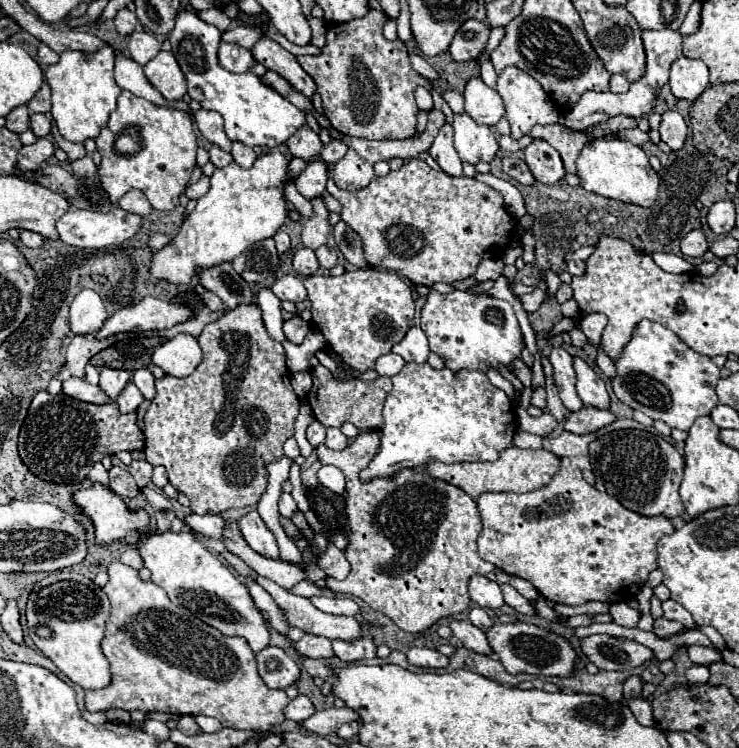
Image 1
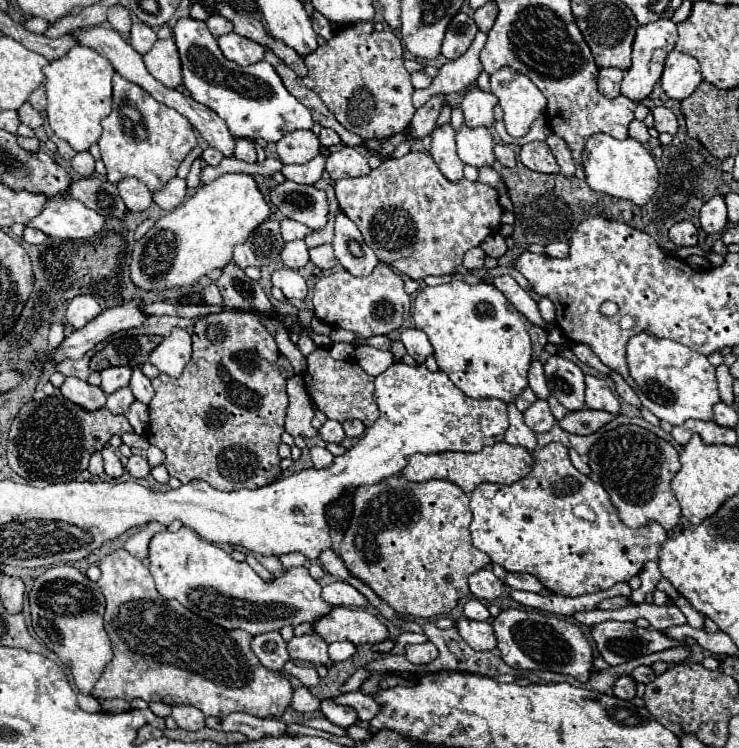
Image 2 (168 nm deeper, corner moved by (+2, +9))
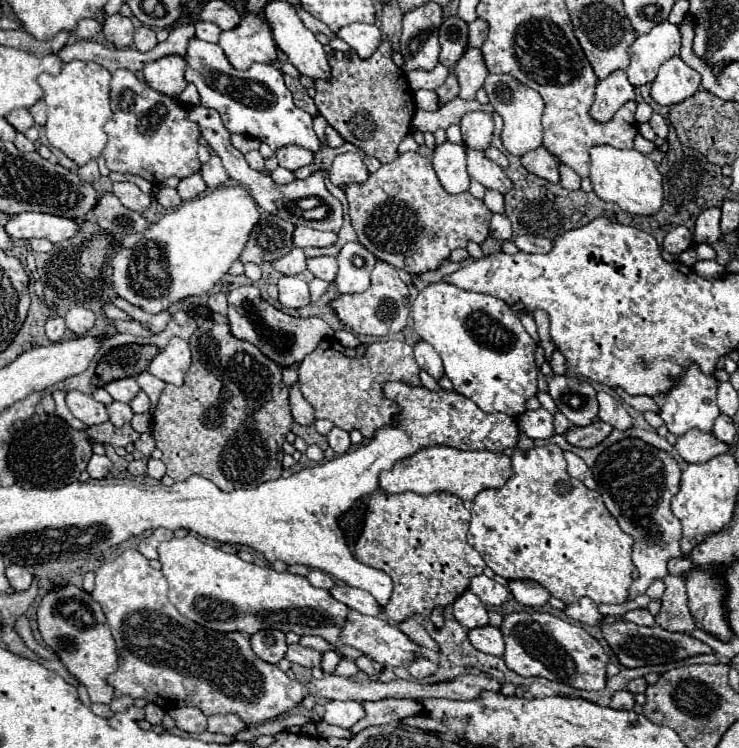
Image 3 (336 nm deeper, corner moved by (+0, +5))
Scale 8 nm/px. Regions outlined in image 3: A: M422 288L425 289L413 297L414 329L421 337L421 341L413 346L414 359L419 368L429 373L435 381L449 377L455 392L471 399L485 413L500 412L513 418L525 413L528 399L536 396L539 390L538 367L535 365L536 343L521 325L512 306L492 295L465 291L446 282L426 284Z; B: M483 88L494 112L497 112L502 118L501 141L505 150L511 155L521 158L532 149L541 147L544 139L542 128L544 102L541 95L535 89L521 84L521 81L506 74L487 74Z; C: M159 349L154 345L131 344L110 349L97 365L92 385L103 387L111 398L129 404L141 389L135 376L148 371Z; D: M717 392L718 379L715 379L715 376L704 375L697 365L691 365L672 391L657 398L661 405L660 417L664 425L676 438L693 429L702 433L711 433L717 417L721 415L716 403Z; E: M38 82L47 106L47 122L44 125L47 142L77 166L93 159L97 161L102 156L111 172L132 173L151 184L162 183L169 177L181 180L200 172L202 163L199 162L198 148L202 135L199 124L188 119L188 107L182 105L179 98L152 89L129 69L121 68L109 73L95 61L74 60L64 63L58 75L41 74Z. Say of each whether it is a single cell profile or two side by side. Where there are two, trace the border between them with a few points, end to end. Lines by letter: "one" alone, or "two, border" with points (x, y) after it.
A: two, border (421, 340), (424, 340), (440, 357), (444, 375)
B: one
C: two, border (133, 378), (126, 376), (111, 380), (104, 388)
D: one
E: two, border (113, 73), (110, 77), (111, 114), (102, 126), (107, 138), (104, 145), (105, 158)

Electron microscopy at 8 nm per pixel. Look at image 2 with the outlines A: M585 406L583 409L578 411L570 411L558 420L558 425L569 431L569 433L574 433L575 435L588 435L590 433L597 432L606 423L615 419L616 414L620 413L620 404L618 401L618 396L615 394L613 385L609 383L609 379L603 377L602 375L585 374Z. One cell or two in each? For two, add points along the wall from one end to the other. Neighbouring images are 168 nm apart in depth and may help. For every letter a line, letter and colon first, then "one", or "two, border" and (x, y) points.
A: two, border (586, 407), (602, 409), (615, 414)

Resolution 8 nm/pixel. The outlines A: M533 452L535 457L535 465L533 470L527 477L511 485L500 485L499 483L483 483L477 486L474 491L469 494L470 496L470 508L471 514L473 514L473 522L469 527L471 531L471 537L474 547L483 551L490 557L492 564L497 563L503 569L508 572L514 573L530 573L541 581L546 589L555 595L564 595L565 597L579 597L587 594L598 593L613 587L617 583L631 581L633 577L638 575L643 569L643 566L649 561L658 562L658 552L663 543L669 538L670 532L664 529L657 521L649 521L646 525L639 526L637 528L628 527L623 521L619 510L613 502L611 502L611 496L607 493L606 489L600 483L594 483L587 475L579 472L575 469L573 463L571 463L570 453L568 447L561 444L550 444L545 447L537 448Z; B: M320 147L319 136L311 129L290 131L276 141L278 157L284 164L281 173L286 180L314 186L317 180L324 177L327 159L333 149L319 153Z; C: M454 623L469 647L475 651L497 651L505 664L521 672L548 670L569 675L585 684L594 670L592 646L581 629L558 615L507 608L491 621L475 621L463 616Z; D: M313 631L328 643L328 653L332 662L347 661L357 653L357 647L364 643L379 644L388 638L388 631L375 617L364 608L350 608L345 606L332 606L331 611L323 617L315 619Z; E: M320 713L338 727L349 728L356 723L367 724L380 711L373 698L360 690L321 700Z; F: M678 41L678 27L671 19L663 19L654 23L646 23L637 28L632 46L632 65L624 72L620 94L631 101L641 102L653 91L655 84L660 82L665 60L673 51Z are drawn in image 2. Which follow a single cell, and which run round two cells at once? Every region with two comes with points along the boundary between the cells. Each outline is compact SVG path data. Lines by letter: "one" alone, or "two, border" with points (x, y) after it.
A: one
B: two, border (319, 153), (302, 163), (284, 164)
C: two, border (491, 621), (490, 625), (496, 640), (496, 650)
D: two, border (328, 644), (333, 641), (350, 640), (357, 646)
E: two, border (331, 699), (337, 704), (350, 706), (355, 711), (359, 722)
F: one

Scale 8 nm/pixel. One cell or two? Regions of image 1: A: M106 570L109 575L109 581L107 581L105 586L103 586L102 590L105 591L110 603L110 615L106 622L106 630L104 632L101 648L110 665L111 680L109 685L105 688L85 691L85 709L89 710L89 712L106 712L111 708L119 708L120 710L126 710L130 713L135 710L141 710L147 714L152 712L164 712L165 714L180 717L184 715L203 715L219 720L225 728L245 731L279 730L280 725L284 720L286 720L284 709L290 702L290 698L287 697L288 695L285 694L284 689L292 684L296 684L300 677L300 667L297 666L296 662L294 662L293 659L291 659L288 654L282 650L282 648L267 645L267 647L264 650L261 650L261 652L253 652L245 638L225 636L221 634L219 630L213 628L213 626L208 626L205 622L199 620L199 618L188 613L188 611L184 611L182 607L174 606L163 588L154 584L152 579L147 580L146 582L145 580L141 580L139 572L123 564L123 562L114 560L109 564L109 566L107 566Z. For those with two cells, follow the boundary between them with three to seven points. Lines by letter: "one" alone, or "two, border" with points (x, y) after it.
A: two, border (256, 653), (258, 675), (270, 687), (283, 690)

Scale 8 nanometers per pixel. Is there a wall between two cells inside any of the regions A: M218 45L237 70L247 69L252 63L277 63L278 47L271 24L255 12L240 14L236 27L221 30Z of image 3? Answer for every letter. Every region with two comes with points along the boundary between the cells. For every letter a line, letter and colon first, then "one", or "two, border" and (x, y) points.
A: one

